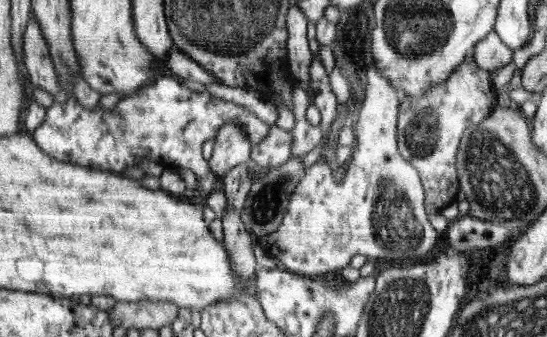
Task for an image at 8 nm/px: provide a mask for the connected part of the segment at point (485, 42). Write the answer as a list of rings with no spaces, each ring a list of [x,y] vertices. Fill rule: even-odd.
[[[494,30],[478,42],[471,52],[477,65],[487,72],[494,72],[508,66],[513,57],[513,51],[502,42]]]

